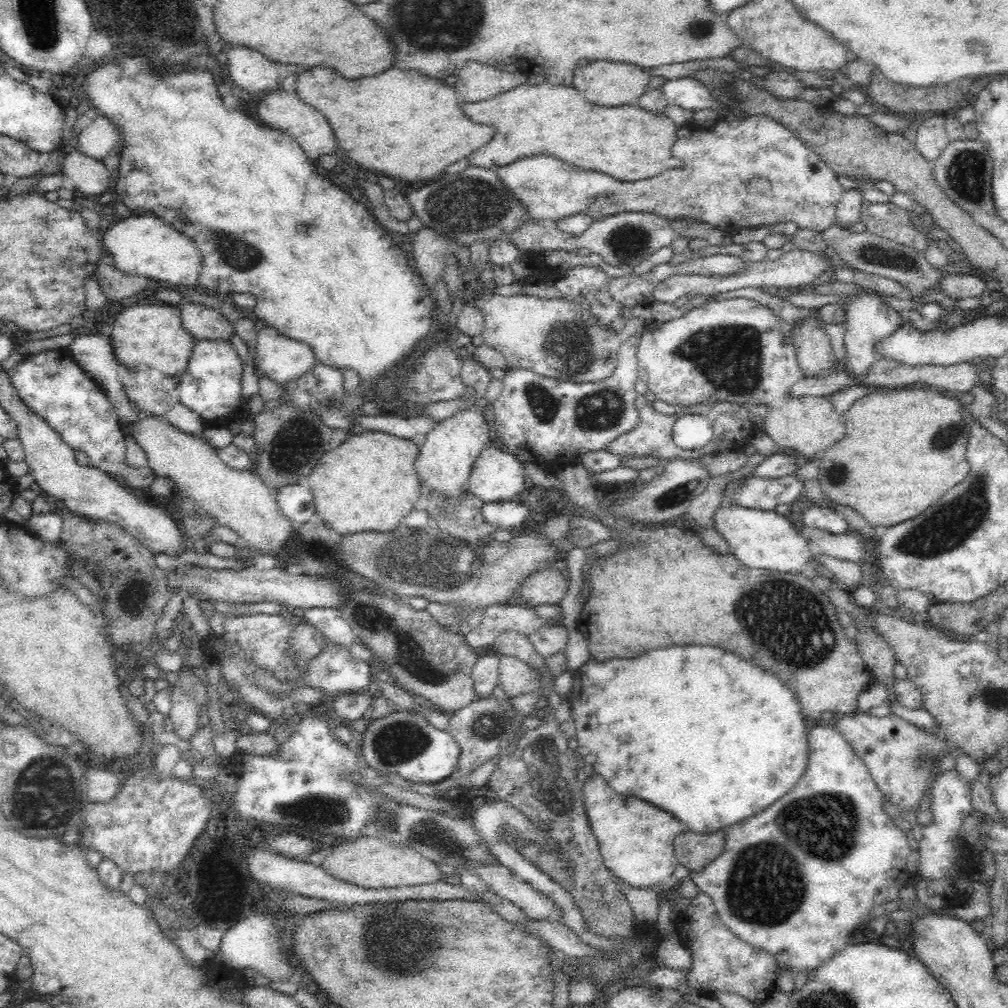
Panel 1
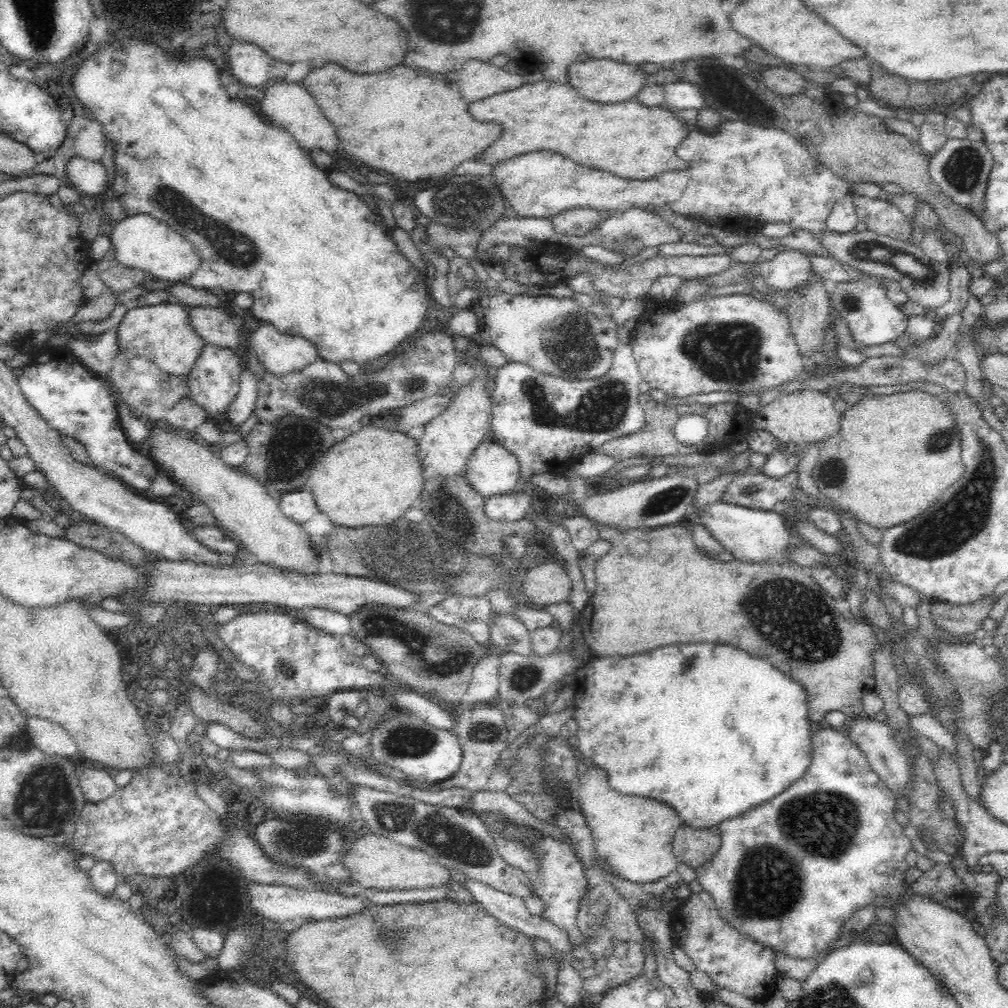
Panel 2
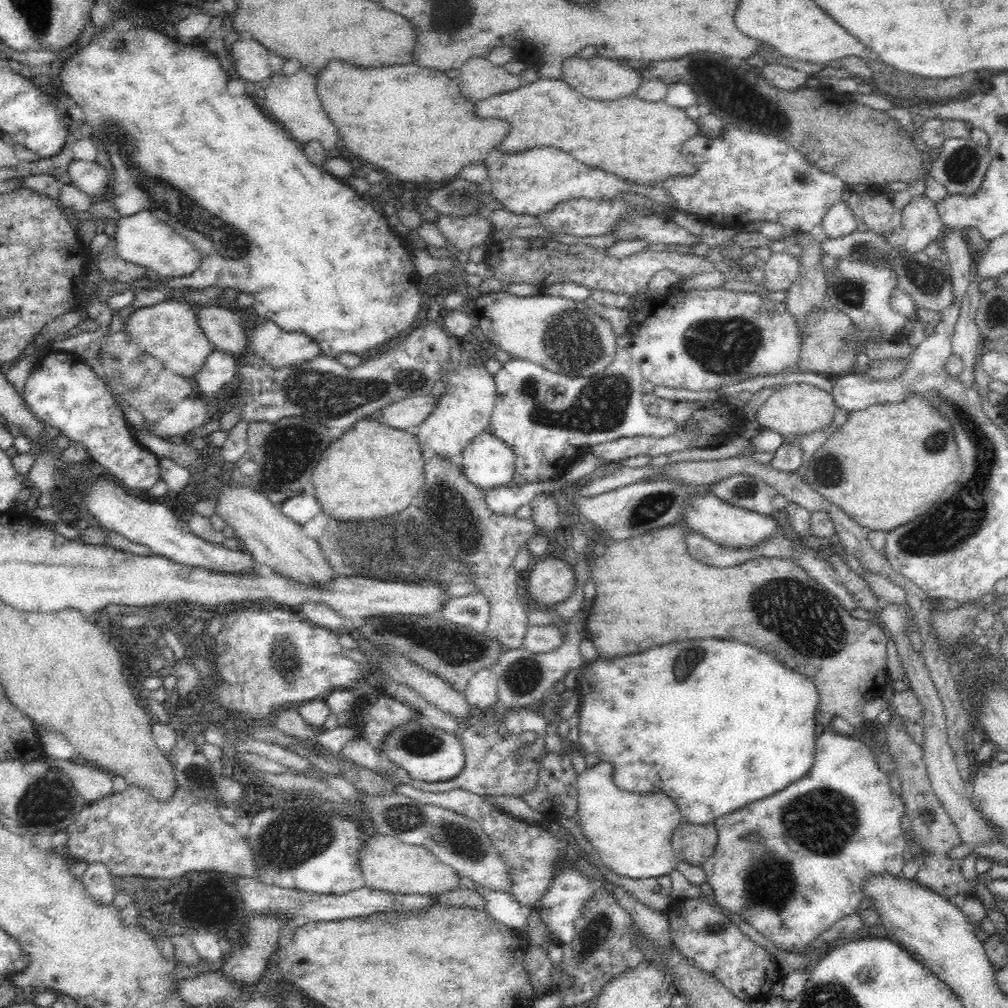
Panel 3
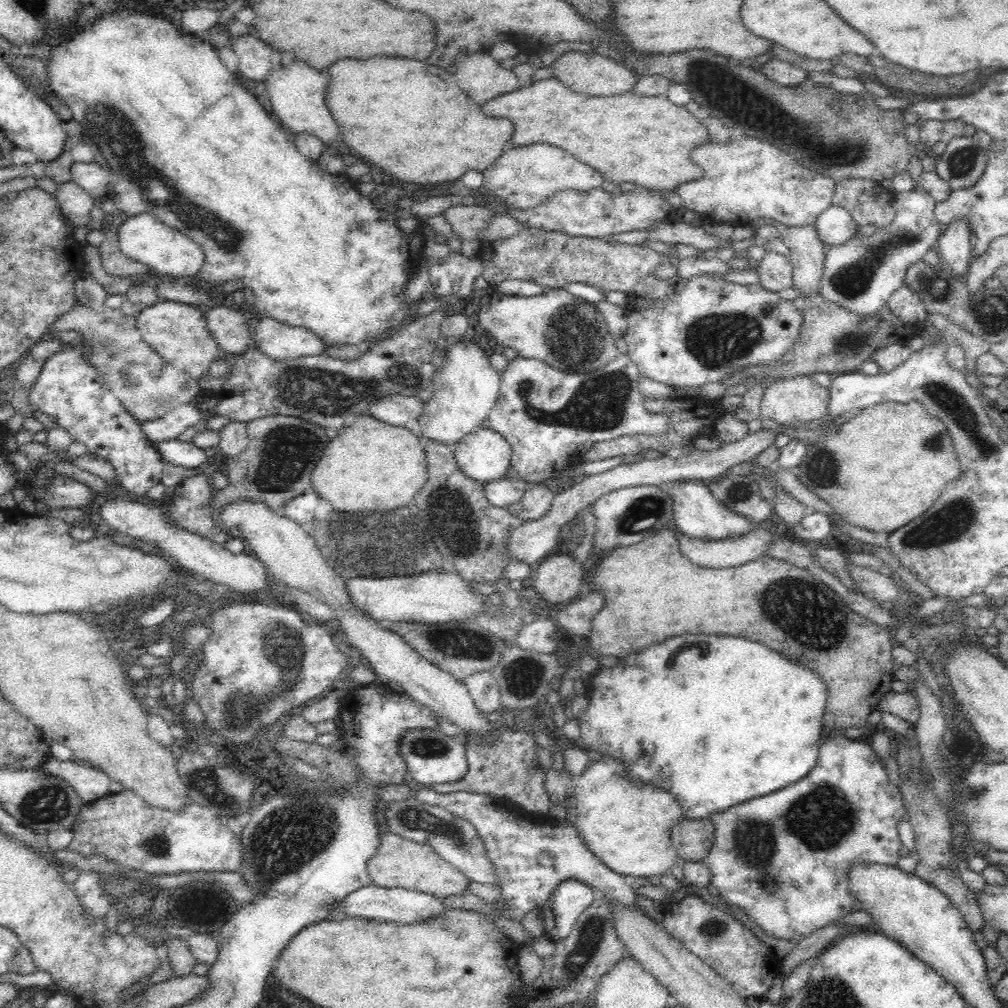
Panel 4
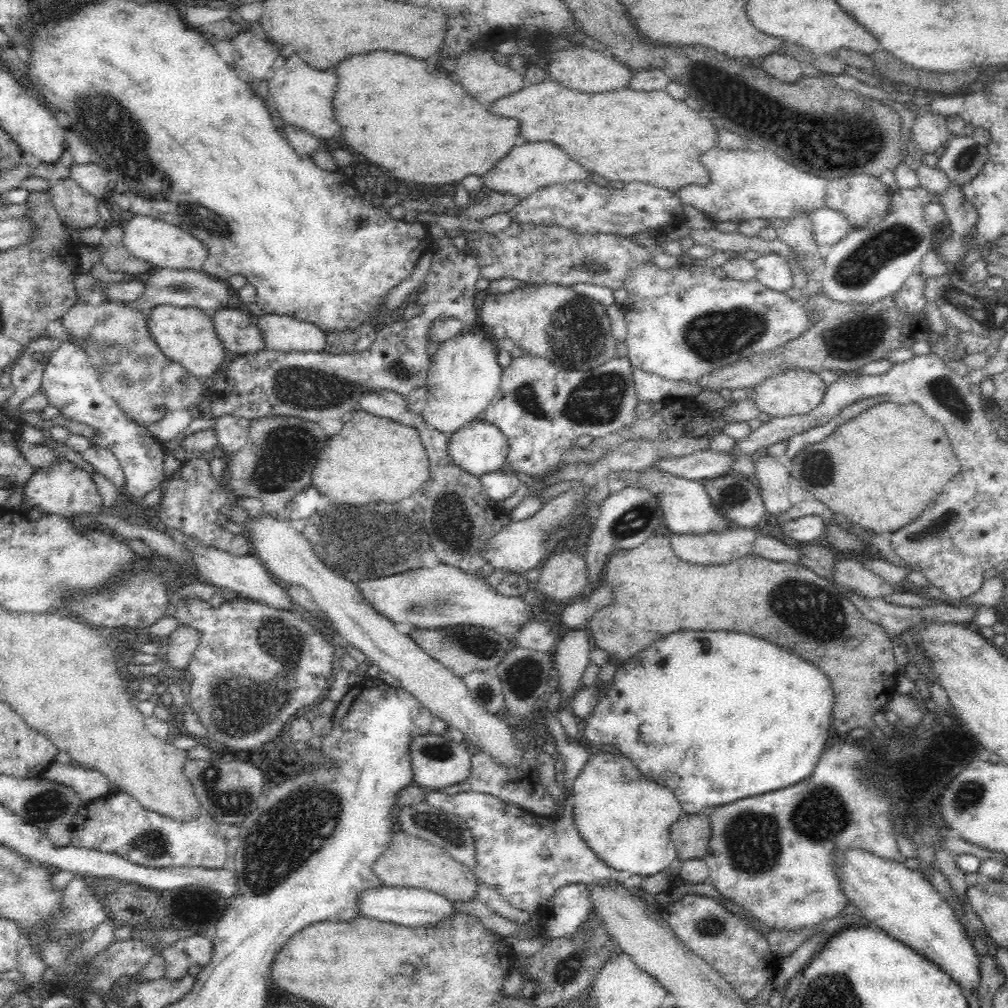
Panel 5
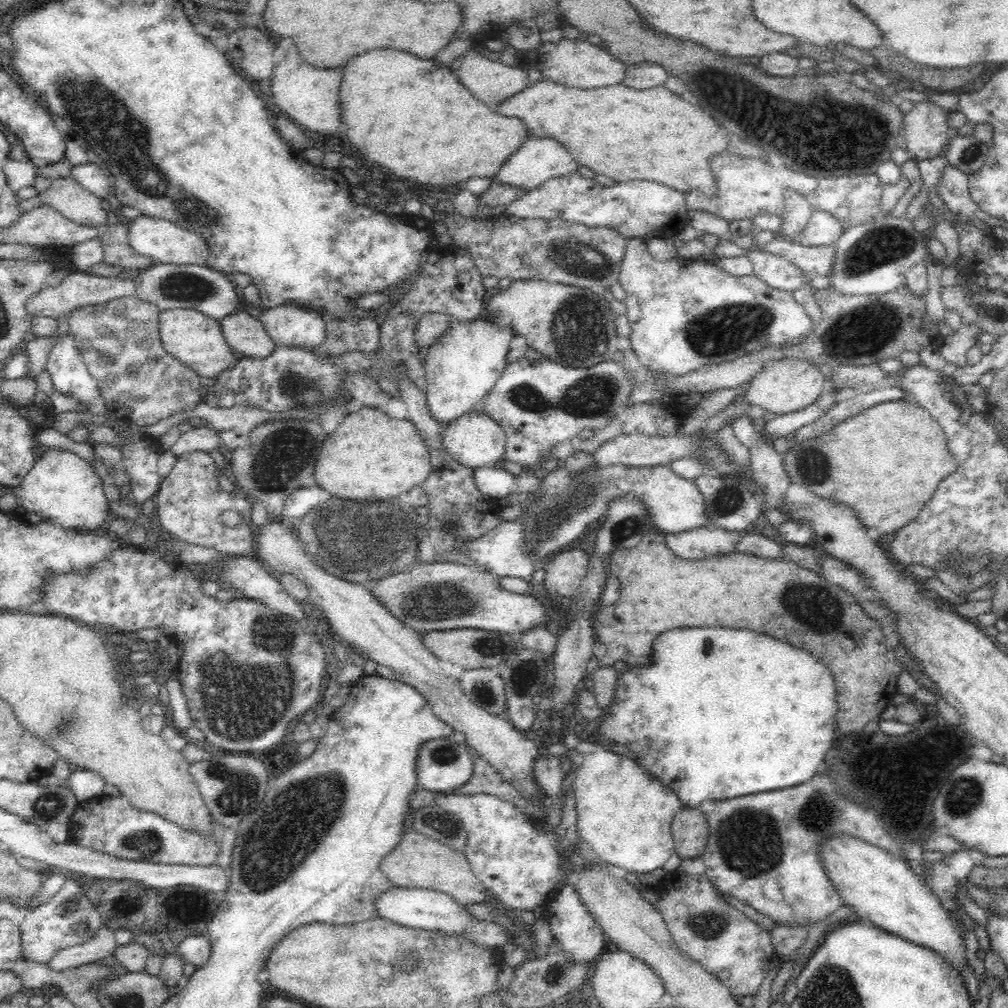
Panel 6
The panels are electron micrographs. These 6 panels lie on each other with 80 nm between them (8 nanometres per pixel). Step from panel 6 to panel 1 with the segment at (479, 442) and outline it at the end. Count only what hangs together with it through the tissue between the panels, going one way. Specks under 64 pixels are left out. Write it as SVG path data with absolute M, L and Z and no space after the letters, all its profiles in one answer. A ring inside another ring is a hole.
M488 446L472 468L468 491L483 503L517 500L524 489L523 464L504 449Z

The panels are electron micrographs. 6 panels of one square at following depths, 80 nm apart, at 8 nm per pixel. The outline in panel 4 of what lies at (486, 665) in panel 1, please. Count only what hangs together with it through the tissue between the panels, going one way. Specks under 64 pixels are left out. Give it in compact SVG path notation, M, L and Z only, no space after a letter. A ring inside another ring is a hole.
M476 671L465 680L465 686L480 711L486 713L502 709L500 690L492 671Z

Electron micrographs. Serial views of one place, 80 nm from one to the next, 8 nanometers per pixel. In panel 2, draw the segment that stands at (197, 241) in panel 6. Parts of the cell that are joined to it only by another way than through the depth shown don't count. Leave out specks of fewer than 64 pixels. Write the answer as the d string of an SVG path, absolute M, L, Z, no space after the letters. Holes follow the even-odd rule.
M139 214L120 217L112 224L116 226L112 228L108 237L120 265L130 269L142 269L154 280L186 284L199 269L200 255L194 244L167 224L162 224L157 218L148 214Z

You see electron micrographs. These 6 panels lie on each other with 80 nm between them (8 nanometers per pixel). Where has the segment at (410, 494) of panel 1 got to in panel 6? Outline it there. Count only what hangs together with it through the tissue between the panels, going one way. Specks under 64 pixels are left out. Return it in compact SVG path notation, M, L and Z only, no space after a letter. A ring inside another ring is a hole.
M366 407L350 414L335 432L327 435L317 460L314 472L318 484L316 488L329 498L348 498L348 500L396 498L404 492L410 492L412 486L425 482L432 471L430 453L415 425L408 418L392 419L382 410Z

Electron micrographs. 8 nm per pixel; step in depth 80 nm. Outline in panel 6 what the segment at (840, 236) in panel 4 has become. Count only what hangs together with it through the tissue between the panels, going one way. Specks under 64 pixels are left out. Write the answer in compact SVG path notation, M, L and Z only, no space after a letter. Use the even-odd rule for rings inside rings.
M814 208L812 216L804 230L795 238L796 244L824 247L832 245L844 232L838 220L826 211Z

